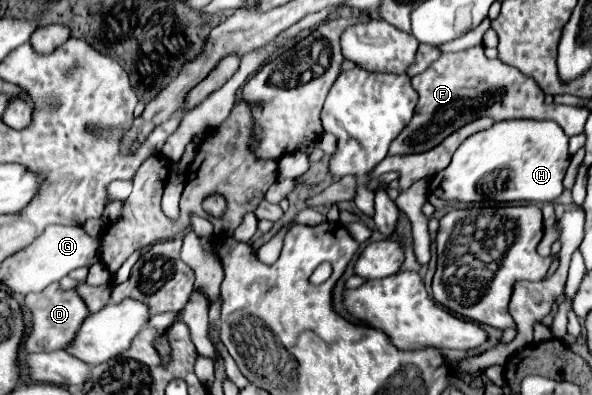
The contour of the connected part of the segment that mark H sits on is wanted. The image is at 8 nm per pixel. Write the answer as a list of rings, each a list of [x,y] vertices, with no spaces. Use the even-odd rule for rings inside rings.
[[[504,120],[488,130],[466,138],[454,152],[452,162],[430,180],[430,192],[446,202],[554,202],[564,186],[562,178],[570,164],[568,136],[550,120]],[[506,170],[508,176],[486,176]]]

